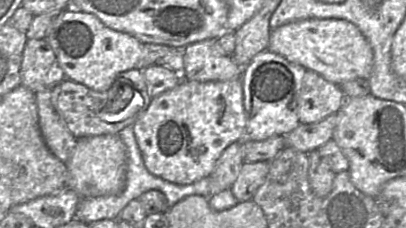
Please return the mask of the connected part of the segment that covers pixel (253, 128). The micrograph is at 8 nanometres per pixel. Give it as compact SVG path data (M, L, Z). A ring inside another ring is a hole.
M265 50L253 57L242 72L243 103L246 114L245 137L262 141L270 137L286 135L299 124L297 94L306 69L285 57Z

